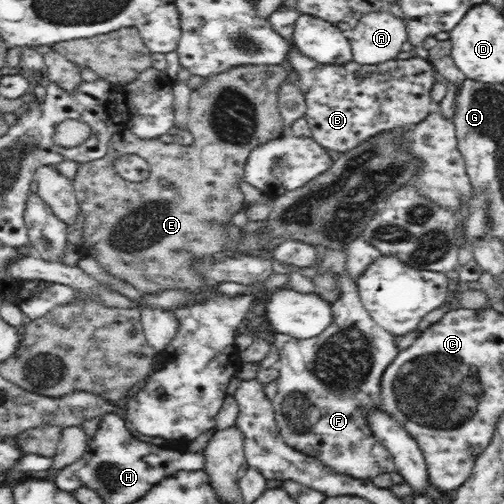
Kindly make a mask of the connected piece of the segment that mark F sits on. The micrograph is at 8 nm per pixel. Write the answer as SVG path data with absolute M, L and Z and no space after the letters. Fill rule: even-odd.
M336 274L337 290L341 290L339 299L331 304L332 317L330 326L314 338L297 338L274 333L273 344L279 352L277 367L280 371L276 395L271 401L277 424L278 434L286 444L311 457L316 457L332 470L355 479L372 479L384 472L395 470L390 451L378 439L366 421L370 410L380 408L380 390L384 370L401 351L394 341L394 336L370 316L362 305L357 284L348 274Z

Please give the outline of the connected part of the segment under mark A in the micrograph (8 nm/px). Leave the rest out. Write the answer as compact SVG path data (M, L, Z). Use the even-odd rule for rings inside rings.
M378 10L365 14L345 36L351 44L353 60L373 65L396 59L408 33L404 20Z

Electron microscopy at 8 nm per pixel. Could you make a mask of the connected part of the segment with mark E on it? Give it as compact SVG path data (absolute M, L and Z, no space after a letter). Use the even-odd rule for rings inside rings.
M242 65L234 67L226 72L213 75L212 77L206 77L204 83L197 89L192 90L189 101L189 118L187 130L192 133L194 142L190 142L190 146L181 146L178 142L161 142L156 139L140 139L137 138L134 133L122 128L121 131L116 132L112 136L110 142L107 145L107 153L103 158L84 162L81 164L80 170L76 172L74 176L73 187L75 188L75 195L79 202L80 210L86 212L86 208L94 208L90 214L85 214L85 224L88 224L88 228L85 228L85 232L90 230L90 238L94 244L84 244L78 249L80 256L93 256L98 260L105 268L108 274L113 274L116 278L121 278L126 284L131 284L136 290L144 293L160 292L160 290L168 290L168 288L182 288L189 290L189 292L196 292L207 287L206 280L196 273L196 269L190 267L190 262L194 260L200 260L200 258L210 258L210 256L217 256L224 250L224 246L229 242L229 234L227 230L223 229L222 222L231 222L232 216L239 210L246 209L246 202L242 191L236 188L235 184L238 184L243 179L243 167L246 166L247 158L252 150L266 144L266 142L272 142L276 138L280 138L285 130L284 122L278 109L278 92L277 88L286 82L290 82L293 77L290 74L290 70L284 65ZM124 154L137 154L141 158L146 160L149 165L149 178L142 182L129 182L121 178L114 169L114 160L124 156Z

